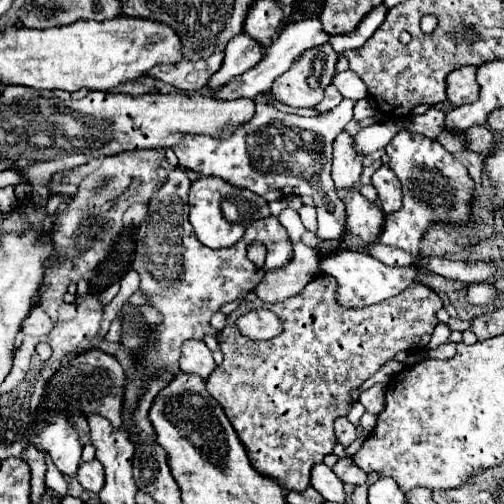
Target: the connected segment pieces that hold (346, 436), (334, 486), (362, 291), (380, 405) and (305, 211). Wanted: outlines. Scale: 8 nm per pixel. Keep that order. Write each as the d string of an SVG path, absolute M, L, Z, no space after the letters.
M338 417L336 423L334 423L334 431L336 431L336 437L342 445L350 445L354 439L356 439L356 427L346 419L346 417Z
M324 463L316 465L312 469L312 475L310 475L310 485L328 501L334 501L334 503L346 503L346 491L344 491L344 483L336 477L336 473L326 467Z
M336 251L320 259L320 271L336 277L338 301L344 307L366 307L404 291L416 279L416 265L386 267L382 261L356 251Z
M376 383L374 387L362 391L362 395L360 395L360 403L366 407L368 413L378 415L378 413L384 409L384 395L386 395L386 385Z
M304 205L300 211L300 219L304 223L306 229L316 229L318 227L318 219L316 219L316 209L312 205Z

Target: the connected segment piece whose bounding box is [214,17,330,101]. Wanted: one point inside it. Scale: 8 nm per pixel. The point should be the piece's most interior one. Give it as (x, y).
(295, 38)

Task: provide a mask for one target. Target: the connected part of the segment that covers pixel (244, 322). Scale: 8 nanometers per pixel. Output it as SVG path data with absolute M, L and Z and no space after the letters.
M255 309L242 315L238 321L238 329L250 339L272 339L280 333L280 319L275 313L265 309Z

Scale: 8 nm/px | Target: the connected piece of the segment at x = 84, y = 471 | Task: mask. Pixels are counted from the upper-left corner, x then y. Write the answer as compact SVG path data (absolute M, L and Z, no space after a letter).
M96 459L90 463L82 463L78 469L78 481L86 491L100 493L100 489L104 487L104 481L106 481L104 467Z

